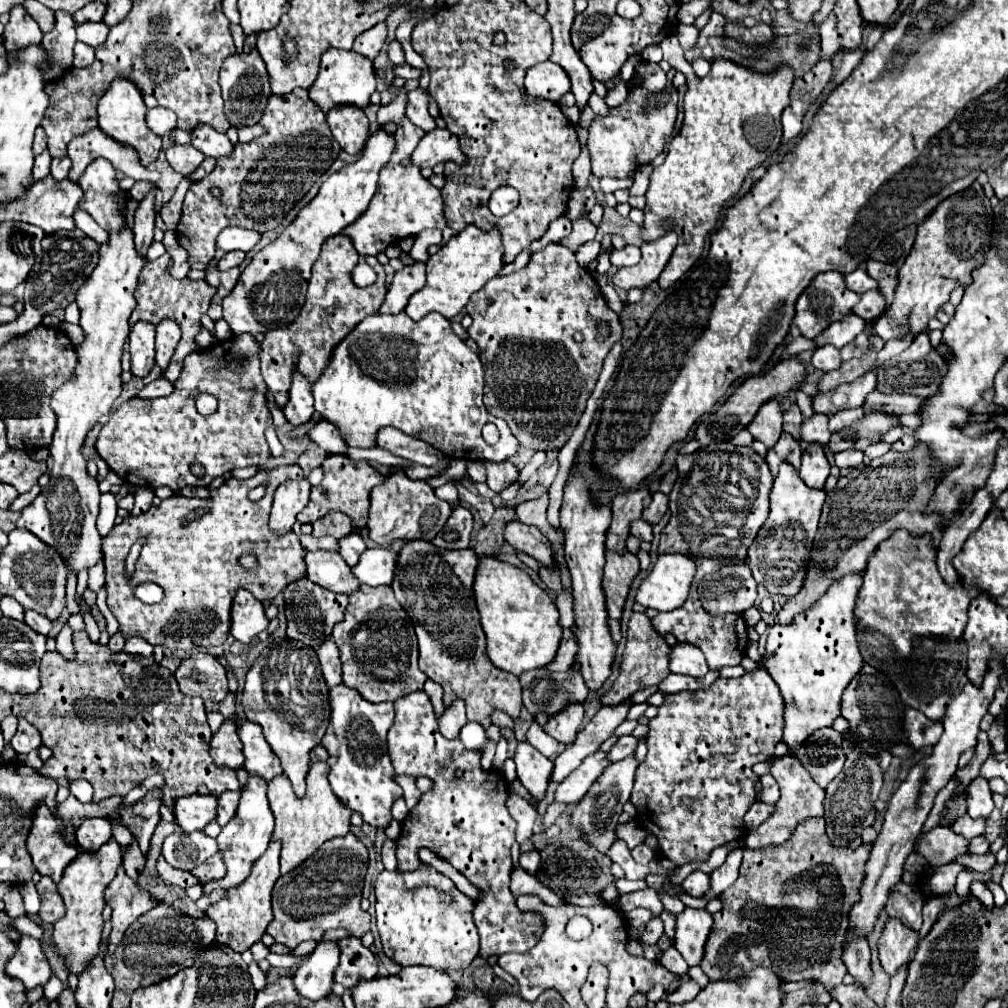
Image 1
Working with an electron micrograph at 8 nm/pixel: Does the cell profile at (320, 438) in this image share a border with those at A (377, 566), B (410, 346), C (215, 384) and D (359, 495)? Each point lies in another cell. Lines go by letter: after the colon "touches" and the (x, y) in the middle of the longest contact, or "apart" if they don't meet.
A: apart
B: touches (338, 430)
C: apart
D: touches (336, 453)

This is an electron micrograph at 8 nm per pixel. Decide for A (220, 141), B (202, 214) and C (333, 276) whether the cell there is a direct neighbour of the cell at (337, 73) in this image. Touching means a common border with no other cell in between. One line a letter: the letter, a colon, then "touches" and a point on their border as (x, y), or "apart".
A: apart
B: touches (314, 103)
C: apart

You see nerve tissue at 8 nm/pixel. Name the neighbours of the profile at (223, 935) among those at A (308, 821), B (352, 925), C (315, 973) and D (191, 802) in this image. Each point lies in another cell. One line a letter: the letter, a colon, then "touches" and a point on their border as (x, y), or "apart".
A: touches (279, 853)
B: touches (271, 903)
C: apart
D: apart

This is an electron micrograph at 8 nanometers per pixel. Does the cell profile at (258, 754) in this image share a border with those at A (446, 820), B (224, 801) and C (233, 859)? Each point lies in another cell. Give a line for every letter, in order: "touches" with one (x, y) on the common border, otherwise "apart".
A: apart
B: apart
C: touches (258, 776)

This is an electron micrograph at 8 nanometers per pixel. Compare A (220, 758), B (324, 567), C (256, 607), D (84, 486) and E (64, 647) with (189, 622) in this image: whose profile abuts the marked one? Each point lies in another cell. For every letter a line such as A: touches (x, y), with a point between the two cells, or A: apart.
A: apart
B: touches (305, 567)
C: touches (233, 594)
D: touches (101, 549)
E: apart

